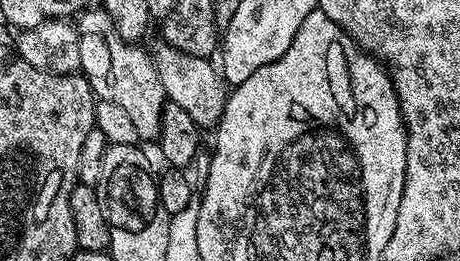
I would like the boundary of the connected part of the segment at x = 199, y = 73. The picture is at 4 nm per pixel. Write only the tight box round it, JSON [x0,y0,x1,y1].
[151,41,230,128]

